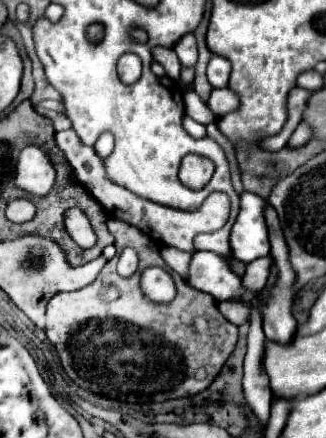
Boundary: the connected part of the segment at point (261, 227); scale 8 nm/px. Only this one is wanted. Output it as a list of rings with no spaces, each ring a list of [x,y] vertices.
[[[248,191],[240,197],[240,215],[232,227],[230,245],[234,257],[242,263],[250,263],[254,259],[270,255],[268,227],[264,219],[266,201],[258,195],[250,195]]]

